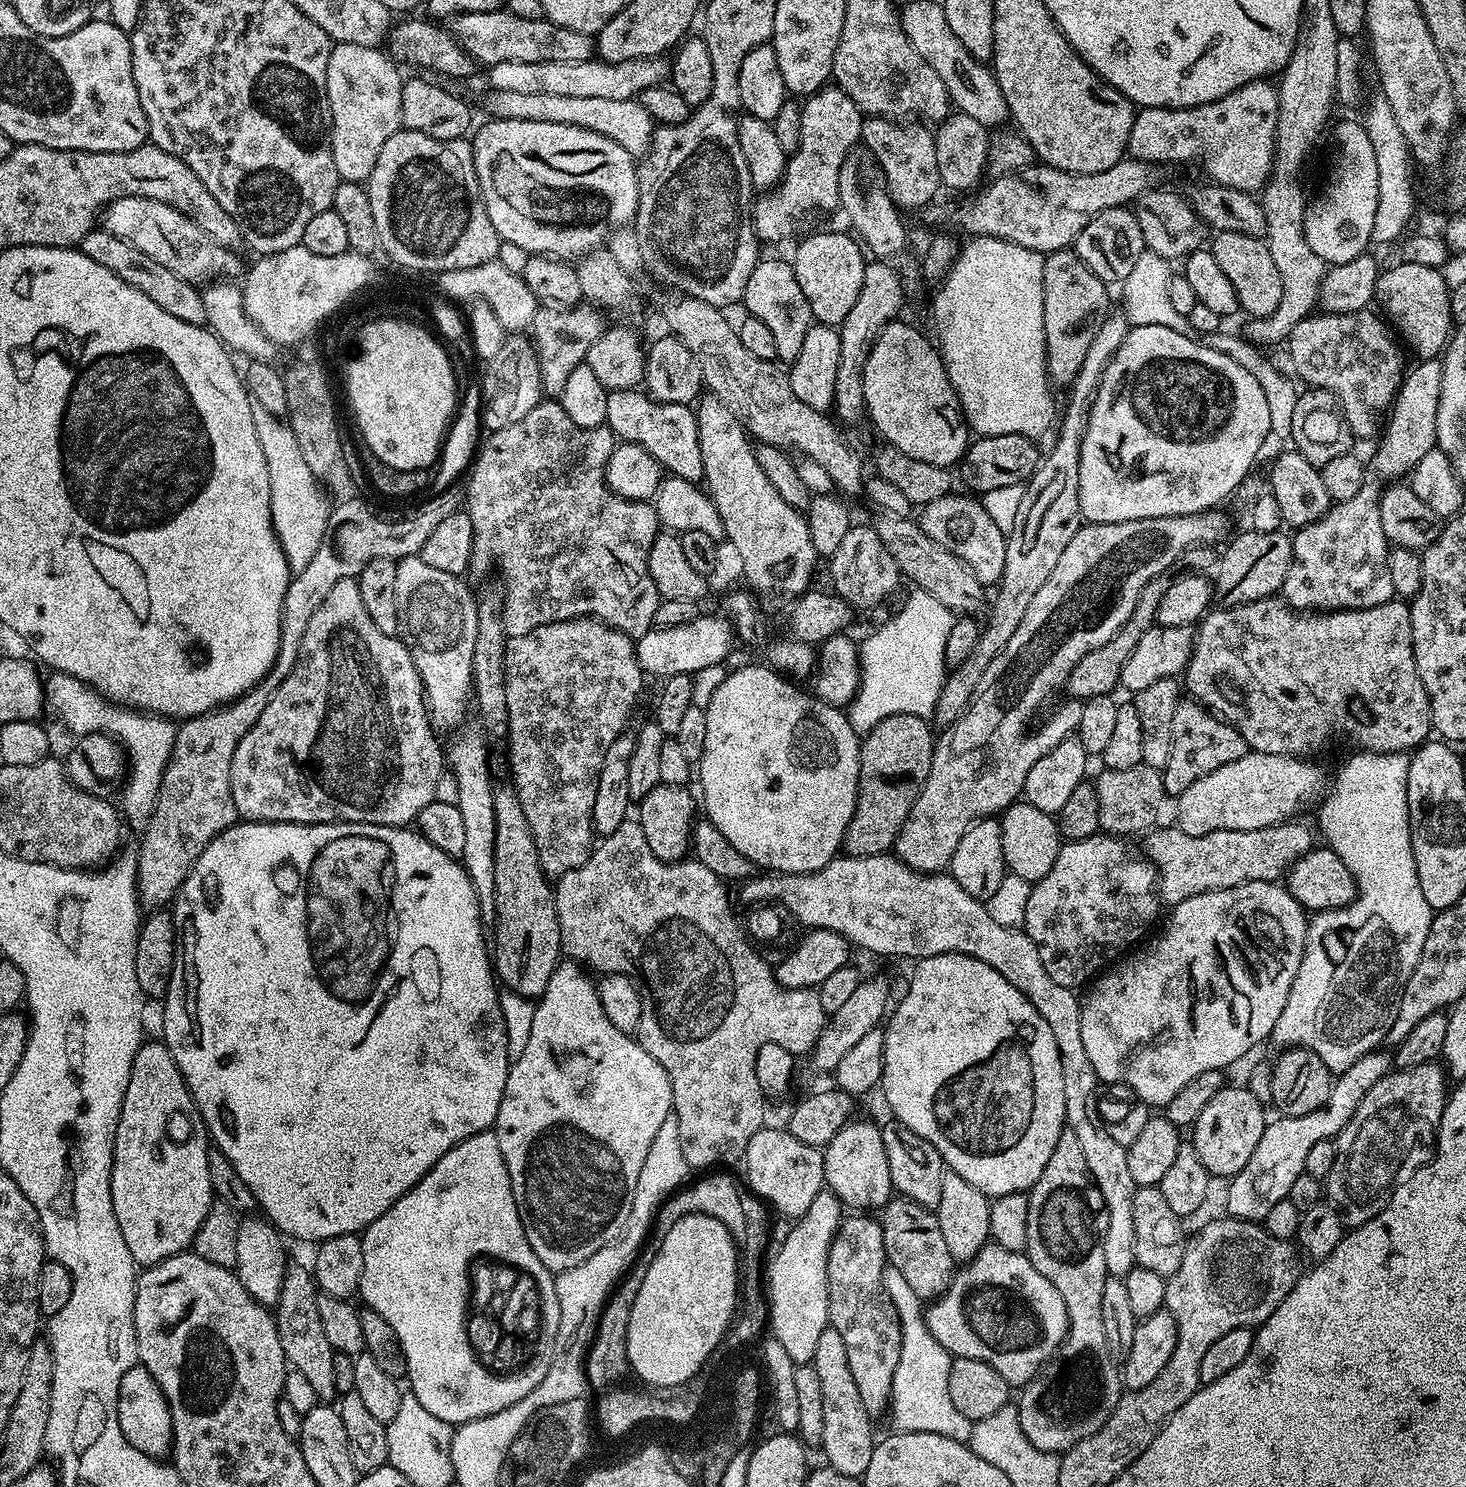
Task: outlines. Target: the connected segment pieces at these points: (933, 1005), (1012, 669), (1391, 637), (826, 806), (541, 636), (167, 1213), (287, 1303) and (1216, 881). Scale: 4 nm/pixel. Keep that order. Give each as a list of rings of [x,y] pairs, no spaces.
[[[943,952],[937,956],[931,956],[919,961],[913,968],[916,969],[912,972],[912,981],[908,984],[908,993],[901,998],[900,1005],[897,1008],[895,1005],[891,1009],[890,1015],[886,1020],[886,1027],[883,1029],[884,1073],[880,1079],[879,1087],[881,1089],[884,1088],[884,1100],[888,1103],[889,1110],[896,1115],[893,1117],[899,1123],[910,1126],[910,1130],[914,1130],[914,1134],[918,1134],[918,1138],[926,1138],[926,1142],[930,1142],[930,1146],[934,1146],[934,1150],[938,1150],[938,1154],[943,1158],[947,1171],[966,1178],[966,1182],[970,1182],[970,1186],[982,1190],[982,1194],[995,1198],[997,1196],[1005,1196],[1006,1194],[1014,1194],[1015,1192],[1027,1193],[1034,1186],[1034,1182],[1038,1182],[1038,1178],[1042,1178],[1042,1170],[1046,1170],[1046,1162],[1050,1162],[1050,1154],[1054,1154],[1054,1146],[1058,1146],[1058,1138],[1064,1133],[1066,1127],[1064,1119],[1066,1114],[1066,1093],[1062,1091],[1062,1058],[1058,1054],[1058,1042],[1054,1042],[1054,1034],[1050,1034],[1050,1026],[1046,1026],[1046,1018],[1042,1018],[1042,1014],[1038,1014],[1038,1010],[1034,1010],[1034,1006],[1030,1001],[1014,986],[1010,986],[1010,982],[1006,982],[1006,978],[1002,978],[1002,974],[998,974],[998,970],[994,970],[994,966],[986,966],[986,962],[982,962],[973,956],[958,954],[957,952]]]
[[[1209,510],[1193,516],[1138,518],[1130,522],[1109,524],[1085,523],[1078,534],[1070,538],[1050,578],[1046,578],[1046,583],[1030,601],[1018,630],[1014,630],[1010,642],[1006,642],[998,658],[986,666],[986,674],[982,674],[982,682],[978,682],[978,690],[974,690],[966,711],[953,724],[947,725],[941,731],[944,732],[941,736],[939,733],[935,737],[930,774],[920,788],[918,798],[894,845],[895,855],[899,856],[903,864],[916,872],[943,873],[951,865],[954,850],[958,850],[958,842],[962,842],[962,834],[966,834],[971,824],[995,817],[1021,799],[1030,766],[1034,766],[1042,754],[1050,754],[1058,742],[1076,730],[1076,716],[1070,714],[1054,717],[1045,726],[1044,732],[1024,736],[1032,715],[1043,706],[1044,699],[1051,692],[1059,688],[1061,691],[1067,685],[1070,670],[1074,670],[1074,666],[1078,666],[1078,662],[1082,662],[1090,650],[1098,650],[1098,646],[1110,642],[1110,638],[1118,634],[1126,618],[1134,614],[1134,606],[1138,606],[1138,594],[1142,594],[1150,578],[1169,571],[1187,548],[1219,545],[1229,535],[1227,532],[1227,518],[1220,510]]]
[[[1280,598],[1233,608],[1216,606],[1199,621],[1195,633],[1192,657],[1182,673],[1183,687],[1196,703],[1234,726],[1251,751],[1300,758],[1303,752],[1318,751],[1331,736],[1348,735],[1349,742],[1365,752],[1408,754],[1433,735],[1430,698],[1414,662],[1412,610],[1399,598],[1382,606],[1325,613],[1294,611]]]
[[[748,664],[745,668],[732,668],[726,682],[718,686],[714,698],[710,698],[710,706],[704,709],[706,714],[706,750],[698,762],[698,780],[700,776],[700,792],[702,808],[706,811],[706,819],[726,837],[726,842],[738,850],[746,859],[760,870],[771,870],[776,874],[802,874],[822,870],[831,860],[835,860],[841,851],[846,826],[850,826],[850,818],[854,818],[856,799],[858,798],[858,774],[860,773],[861,737],[854,730],[847,715],[832,704],[822,702],[811,691],[803,692],[791,679],[771,667],[760,664]]]
[[[575,616],[573,620],[550,622],[546,626],[538,626],[538,630],[530,630],[530,634],[508,637],[506,654],[504,655],[504,681],[506,682],[506,710],[508,711],[508,756],[512,759],[510,783],[516,788],[518,802],[522,802],[522,810],[526,814],[526,822],[530,822],[530,830],[534,842],[538,846],[538,862],[540,869],[549,878],[559,878],[570,870],[578,870],[582,862],[590,858],[592,849],[597,843],[596,829],[592,826],[592,811],[594,810],[594,794],[598,794],[598,774],[602,774],[602,758],[606,758],[606,750],[629,727],[628,719],[636,708],[636,699],[644,692],[646,674],[640,668],[636,657],[636,646],[633,637],[622,630],[604,624],[598,618],[590,616]]]
[[[162,1042],[141,1044],[138,1054],[134,1054],[130,1082],[126,1082],[126,1094],[122,1098],[122,1110],[112,1143],[110,1178],[114,1218],[118,1218],[118,1230],[122,1230],[130,1258],[134,1258],[137,1266],[157,1264],[193,1247],[198,1230],[214,1203],[207,1166],[209,1149],[208,1130],[178,1070],[178,1062],[174,1062],[174,1054],[170,1054]]]
[[[293,1263],[284,1273],[280,1297],[274,1306],[274,1319],[285,1361],[310,1381],[317,1401],[332,1402],[338,1396],[334,1386],[334,1353],[318,1318],[317,1295],[318,1289],[311,1271],[305,1265],[303,1268]]]
[[[1296,823],[1262,826],[1262,830],[1214,830],[1201,836],[1186,834],[1175,826],[1156,826],[1143,837],[1143,855],[1158,873],[1161,901],[1175,906],[1186,898],[1194,898],[1194,894],[1206,894],[1259,880],[1276,882],[1287,877],[1288,871],[1314,848],[1311,830]]]

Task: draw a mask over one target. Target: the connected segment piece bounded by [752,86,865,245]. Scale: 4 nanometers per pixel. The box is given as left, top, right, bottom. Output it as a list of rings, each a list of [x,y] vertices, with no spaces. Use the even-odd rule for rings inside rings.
[[[825,86],[819,92],[807,97],[802,104],[802,135],[798,138],[798,150],[787,157],[784,165],[784,176],[774,190],[763,193],[764,196],[752,205],[752,228],[756,231],[756,239],[765,245],[775,240],[784,240],[796,232],[796,227],[807,218],[811,212],[837,211],[839,200],[839,175],[843,164],[850,159],[851,150],[860,140],[860,131],[865,117],[860,108],[841,89],[835,86]]]

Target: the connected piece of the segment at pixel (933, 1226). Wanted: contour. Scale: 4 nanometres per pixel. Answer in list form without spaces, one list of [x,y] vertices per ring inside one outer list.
[[[897,1195],[882,1209],[882,1234],[888,1255],[888,1264],[914,1289],[922,1302],[931,1302],[943,1296],[954,1275],[954,1261],[942,1239],[942,1226],[935,1211],[918,1206],[910,1198]]]

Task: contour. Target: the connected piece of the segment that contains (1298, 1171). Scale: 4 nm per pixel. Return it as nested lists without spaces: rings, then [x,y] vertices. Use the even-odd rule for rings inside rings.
[[[1384,1050],[1367,1052],[1354,1066],[1350,1066],[1344,1072],[1339,1073],[1333,1079],[1330,1098],[1318,1110],[1310,1110],[1310,1114],[1298,1114],[1297,1116],[1280,1116],[1276,1121],[1265,1123],[1262,1130],[1262,1138],[1258,1146],[1254,1146],[1254,1154],[1250,1154],[1250,1162],[1242,1166],[1240,1173],[1231,1177],[1228,1184],[1228,1209],[1227,1215],[1236,1220],[1250,1220],[1262,1222],[1266,1214],[1270,1214],[1274,1202],[1282,1202],[1288,1199],[1290,1186],[1294,1186],[1295,1180],[1304,1175],[1304,1163],[1306,1153],[1317,1142],[1331,1140],[1339,1136],[1340,1132],[1354,1118],[1354,1110],[1358,1110],[1358,1102],[1370,1094],[1370,1086],[1387,1076],[1393,1067],[1394,1060]]]

